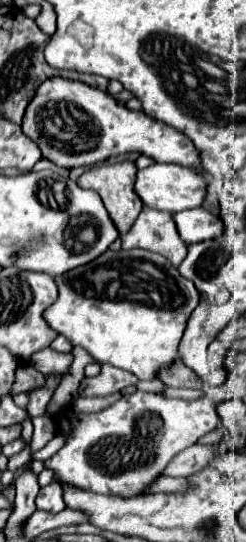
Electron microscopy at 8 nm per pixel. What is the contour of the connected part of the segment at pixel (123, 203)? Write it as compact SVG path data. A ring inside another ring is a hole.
M119 161L93 167L91 171L83 173L77 179L77 183L83 189L93 189L101 195L121 235L131 229L133 221L143 209L143 203L133 189L135 175L137 175L135 161Z

